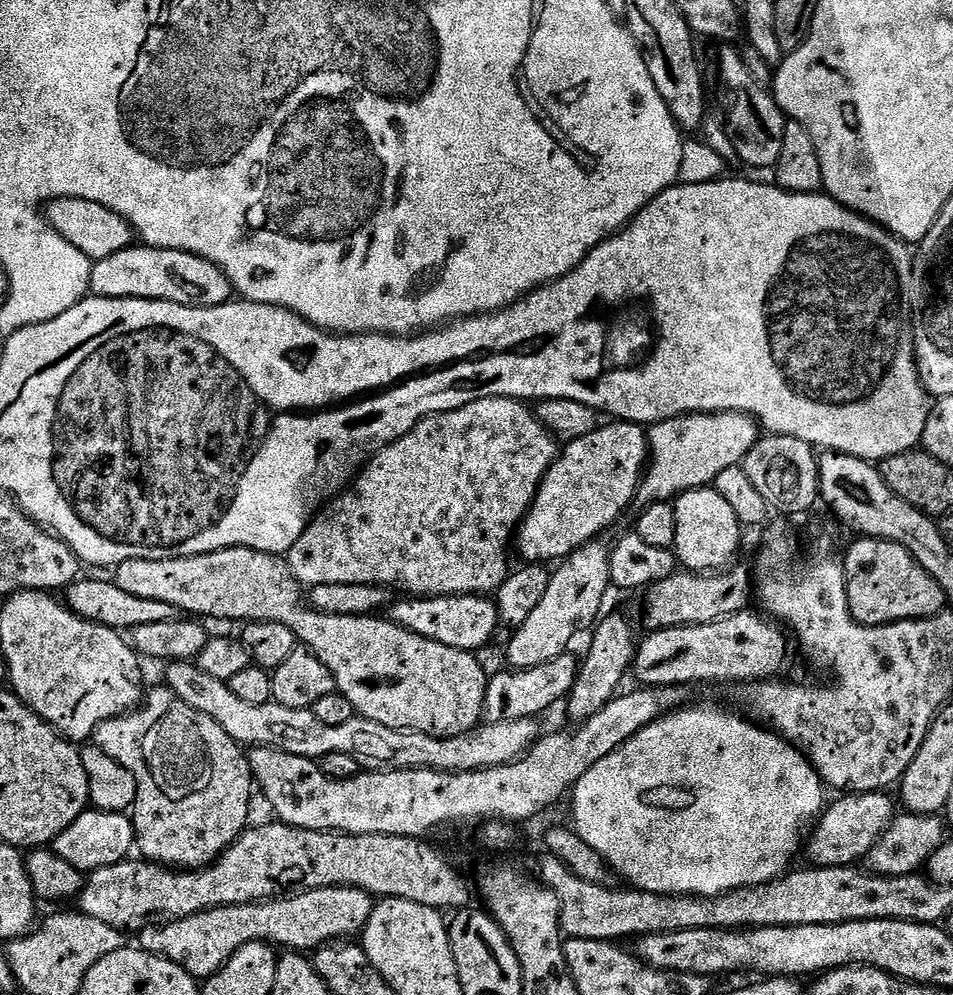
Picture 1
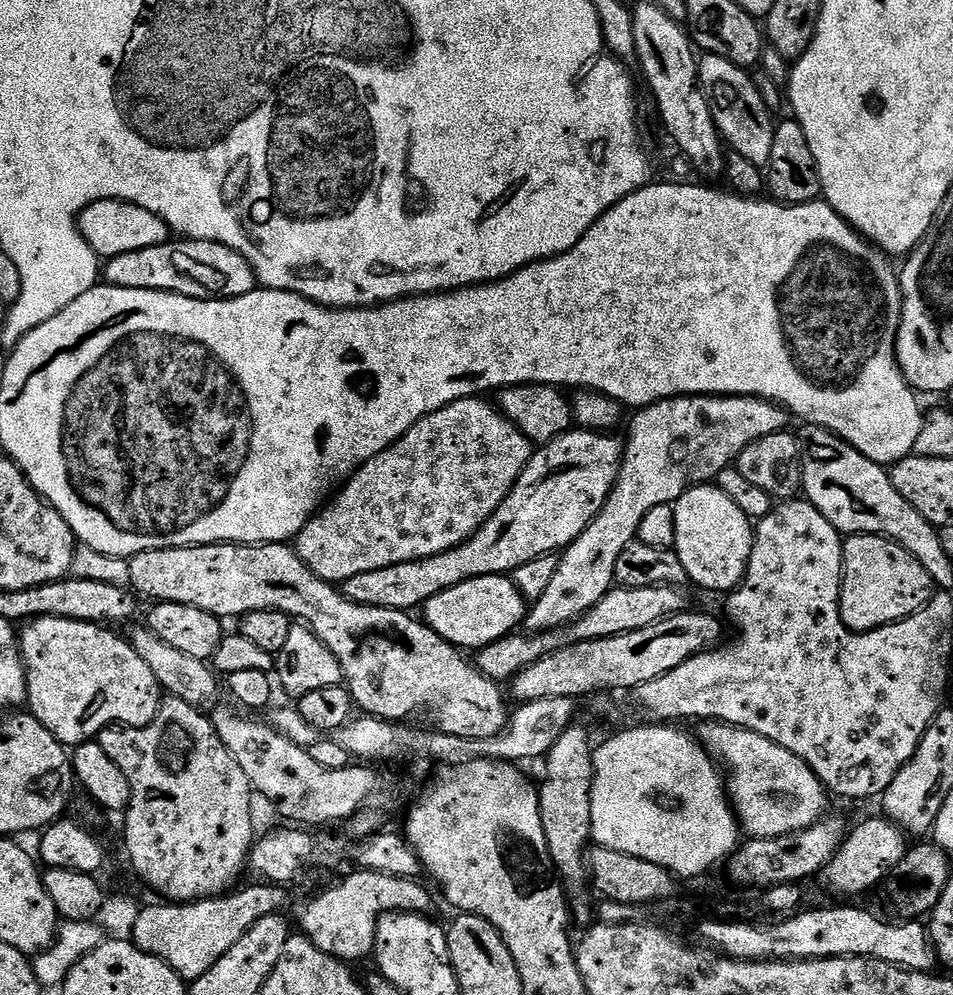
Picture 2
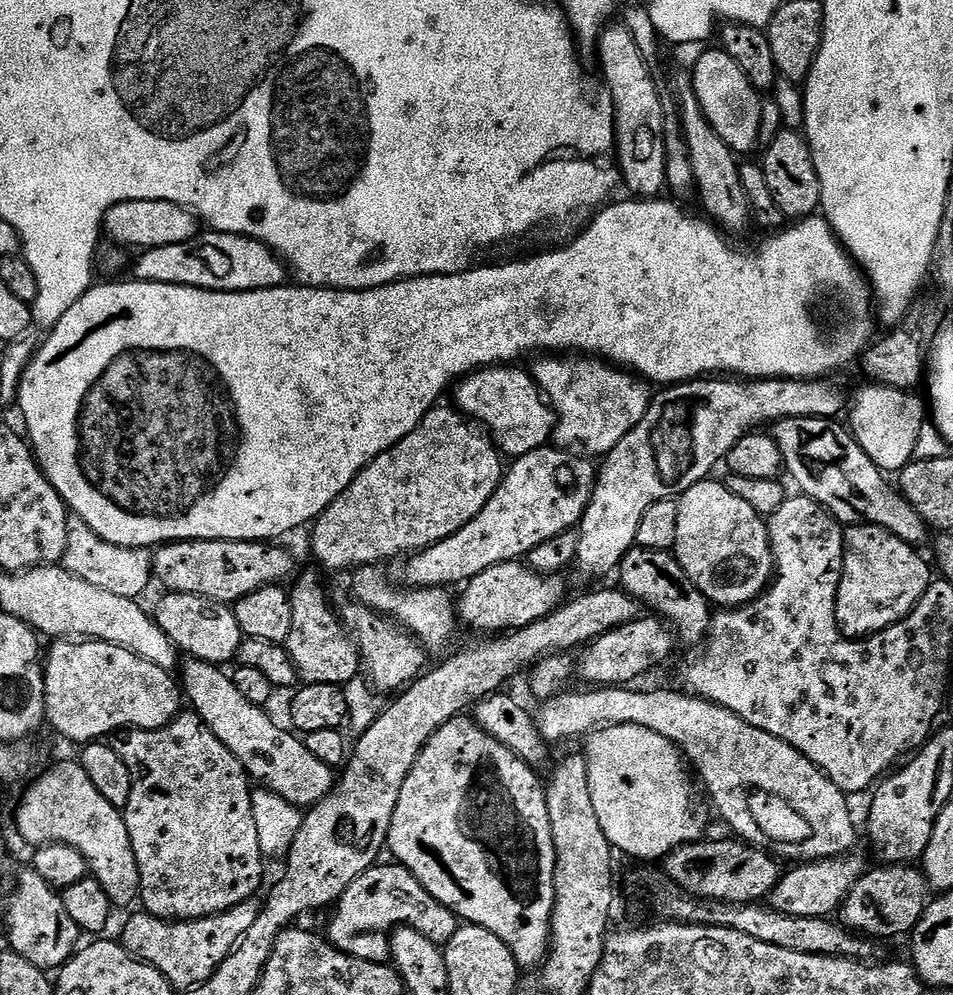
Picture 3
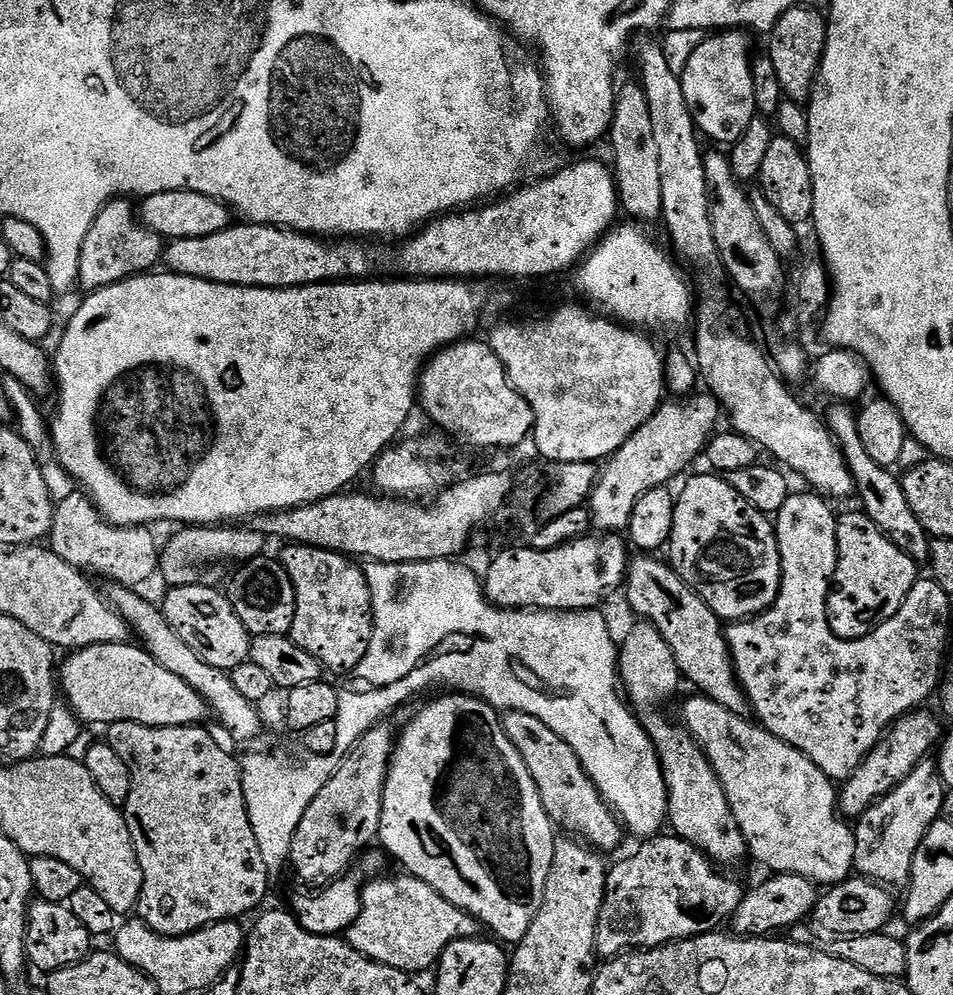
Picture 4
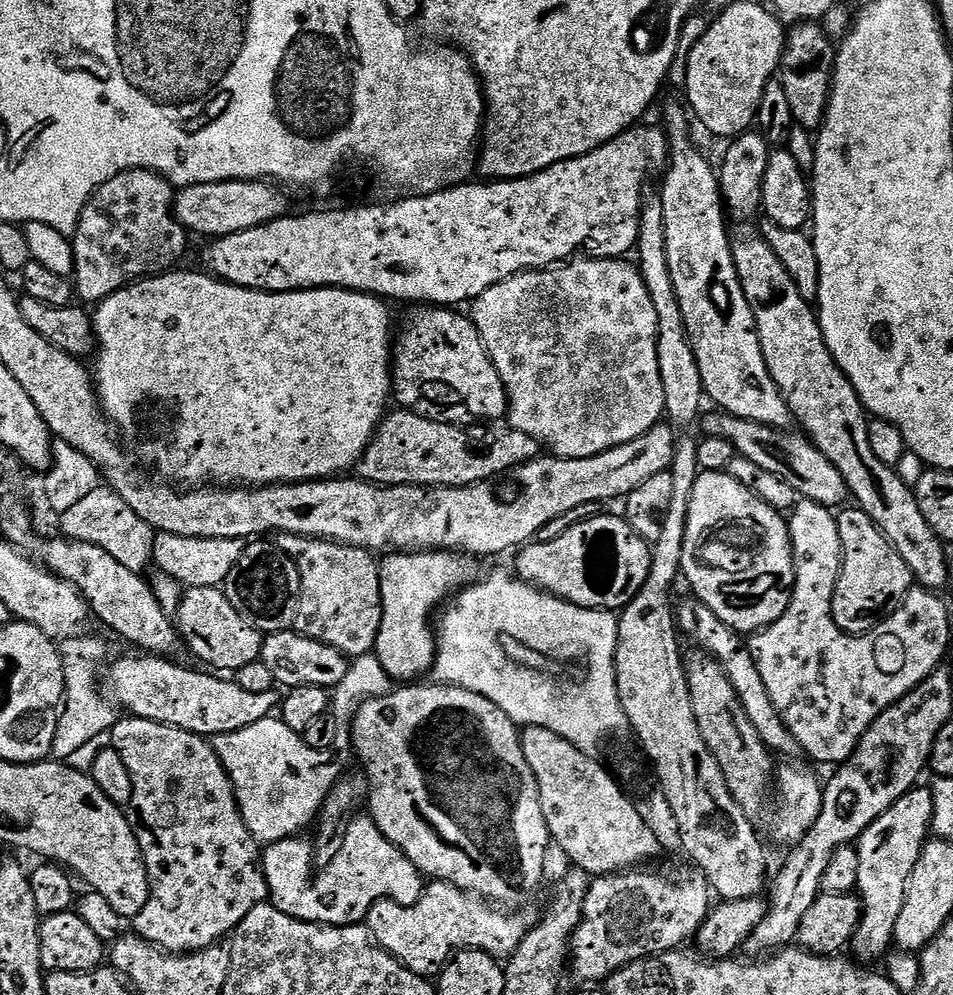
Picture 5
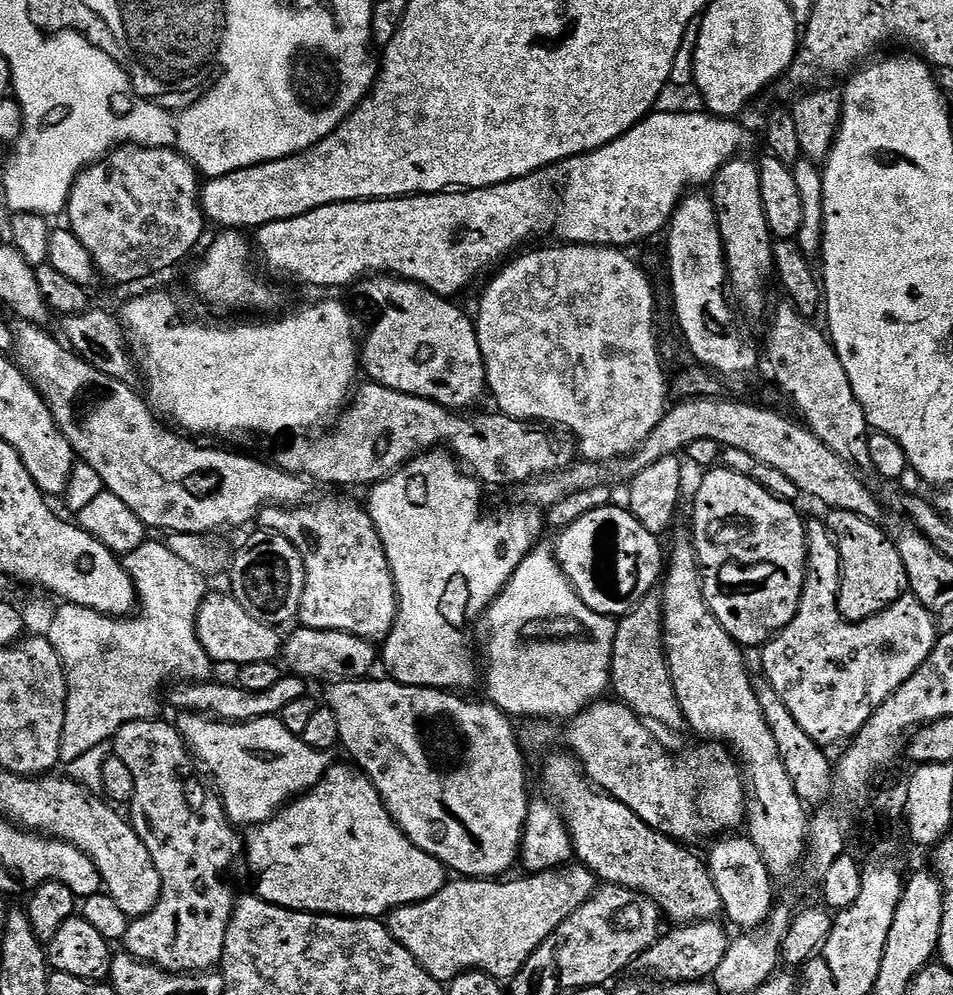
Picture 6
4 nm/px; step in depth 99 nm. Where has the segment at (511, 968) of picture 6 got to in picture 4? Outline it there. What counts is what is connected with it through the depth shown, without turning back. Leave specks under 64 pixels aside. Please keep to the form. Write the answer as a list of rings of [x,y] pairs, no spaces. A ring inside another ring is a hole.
[[[399,875],[389,880],[372,878],[363,885],[360,913],[346,933],[348,945],[374,962],[409,974],[435,969],[450,942],[471,940],[477,935],[478,921],[469,912],[446,902],[438,890],[426,886],[417,876]]]

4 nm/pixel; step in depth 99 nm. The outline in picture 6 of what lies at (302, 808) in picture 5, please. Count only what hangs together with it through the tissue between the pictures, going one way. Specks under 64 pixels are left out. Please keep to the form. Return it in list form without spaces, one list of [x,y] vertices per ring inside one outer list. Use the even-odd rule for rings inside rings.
[[[195,712],[183,713],[179,718],[181,719],[178,720],[180,735],[188,743],[193,757],[203,767],[204,764],[208,767],[213,780],[211,783],[224,804],[226,814],[237,826],[243,826],[243,824],[255,826],[271,820],[285,804],[295,797],[304,795],[309,788],[313,788],[334,763],[332,752],[319,752],[303,746],[292,748],[294,738],[290,730],[286,730],[286,726],[282,726],[280,719],[274,716],[258,718],[245,724],[221,722]]]

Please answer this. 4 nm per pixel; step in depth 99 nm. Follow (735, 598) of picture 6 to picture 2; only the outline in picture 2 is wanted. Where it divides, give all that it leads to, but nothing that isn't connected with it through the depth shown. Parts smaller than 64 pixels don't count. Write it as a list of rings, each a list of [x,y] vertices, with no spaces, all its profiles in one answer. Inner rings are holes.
[[[711,483],[697,484],[676,501],[677,558],[682,562],[689,581],[708,592],[727,594],[740,587],[752,553],[753,521],[736,503]]]

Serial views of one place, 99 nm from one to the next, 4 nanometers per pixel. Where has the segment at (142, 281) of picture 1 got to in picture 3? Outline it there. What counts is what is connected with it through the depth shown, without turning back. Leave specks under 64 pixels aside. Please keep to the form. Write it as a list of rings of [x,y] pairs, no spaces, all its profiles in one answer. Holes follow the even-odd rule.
[[[204,230],[190,242],[146,248],[137,256],[140,257],[136,260],[135,279],[159,284],[181,284],[211,292],[253,292],[278,288],[285,283],[285,261],[271,248],[249,236],[229,232]]]

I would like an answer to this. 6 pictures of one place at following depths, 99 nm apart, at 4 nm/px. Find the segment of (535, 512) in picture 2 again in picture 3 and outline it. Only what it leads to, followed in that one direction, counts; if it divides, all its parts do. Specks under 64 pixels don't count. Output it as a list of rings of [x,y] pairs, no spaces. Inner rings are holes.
[[[545,446],[525,456],[515,457],[507,465],[498,490],[494,490],[490,502],[482,506],[482,510],[475,518],[466,522],[466,526],[462,526],[462,530],[458,530],[450,538],[432,544],[429,548],[423,548],[403,561],[404,576],[408,579],[405,581],[414,588],[447,589],[452,586],[448,584],[463,586],[478,574],[482,574],[482,570],[490,570],[490,566],[505,564],[511,560],[523,561],[528,552],[534,550],[534,546],[542,546],[542,542],[546,542],[549,538],[573,531],[583,518],[596,485],[598,468],[591,462],[593,463],[587,455],[577,454],[560,446]]]

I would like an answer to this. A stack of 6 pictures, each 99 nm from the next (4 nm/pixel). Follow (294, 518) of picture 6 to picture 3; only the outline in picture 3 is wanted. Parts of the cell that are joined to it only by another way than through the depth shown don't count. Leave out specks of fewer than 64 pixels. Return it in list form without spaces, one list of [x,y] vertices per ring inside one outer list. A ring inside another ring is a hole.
[[[304,576],[291,589],[292,629],[286,641],[288,659],[296,667],[297,677],[304,684],[349,684],[362,672],[360,650],[343,619],[328,605],[328,596]]]

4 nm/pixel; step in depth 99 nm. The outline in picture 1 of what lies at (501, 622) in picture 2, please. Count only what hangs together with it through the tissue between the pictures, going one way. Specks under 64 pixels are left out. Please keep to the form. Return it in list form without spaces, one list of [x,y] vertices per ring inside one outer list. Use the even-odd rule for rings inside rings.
[[[422,596],[419,598],[396,598],[393,599],[392,603],[388,605],[386,609],[387,619],[391,620],[393,624],[402,626],[406,630],[410,630],[414,634],[418,634],[422,638],[430,638],[434,642],[442,642],[442,646],[450,646],[451,648],[457,648],[463,652],[470,652],[473,654],[479,653],[479,648],[484,648],[492,640],[492,634],[495,632],[496,628],[501,627],[500,615],[496,609],[495,599],[489,598],[488,596]]]

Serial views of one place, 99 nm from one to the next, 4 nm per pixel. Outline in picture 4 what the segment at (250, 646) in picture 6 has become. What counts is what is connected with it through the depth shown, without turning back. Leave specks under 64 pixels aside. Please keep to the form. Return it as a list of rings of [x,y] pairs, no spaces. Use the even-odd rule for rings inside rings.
[[[204,582],[169,587],[164,596],[162,611],[166,622],[210,666],[231,670],[245,664],[249,658],[252,636],[242,626],[242,618],[234,610],[231,600],[223,591],[207,588]]]

